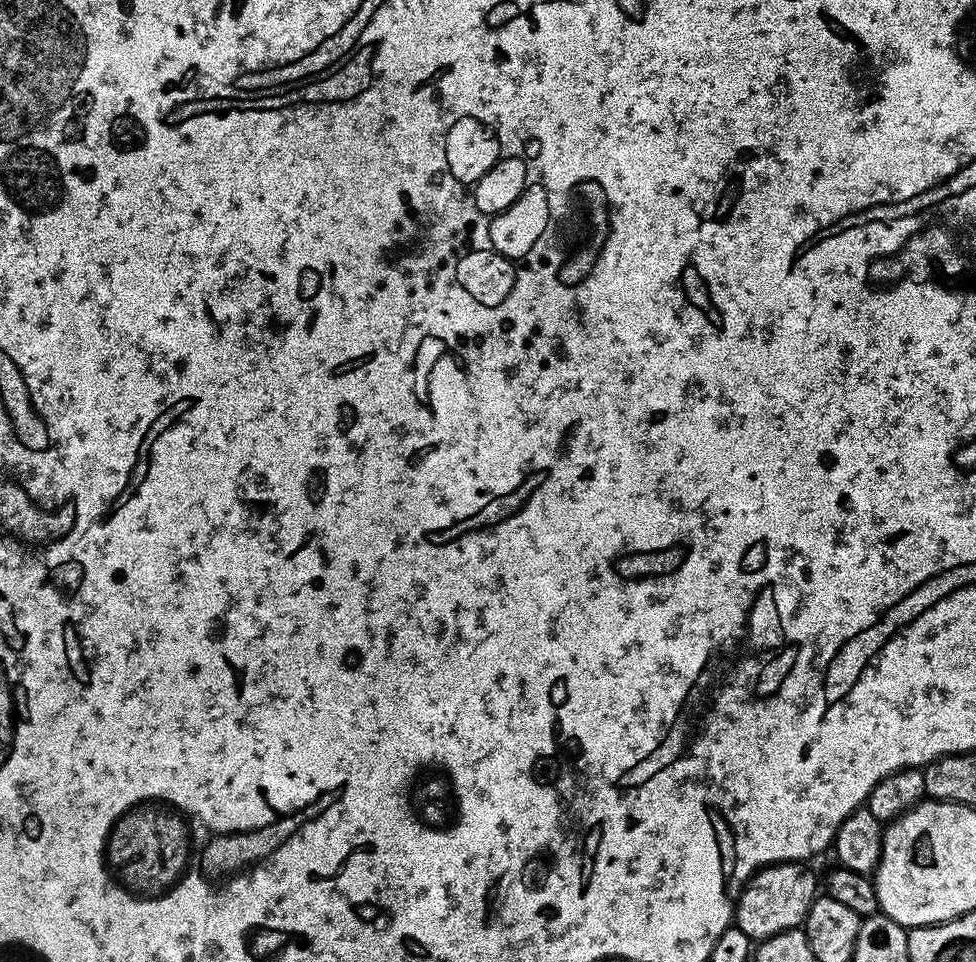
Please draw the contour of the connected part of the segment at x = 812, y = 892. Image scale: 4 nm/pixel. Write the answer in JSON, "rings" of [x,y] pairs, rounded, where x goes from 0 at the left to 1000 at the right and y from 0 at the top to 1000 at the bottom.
{"rings":[[[820,896],[789,898],[779,903],[758,927],[754,938],[753,964],[760,967],[772,979],[788,977],[810,965],[820,965],[828,952],[830,942],[836,937],[836,911]]]}

